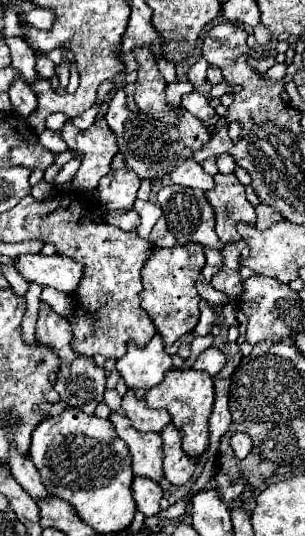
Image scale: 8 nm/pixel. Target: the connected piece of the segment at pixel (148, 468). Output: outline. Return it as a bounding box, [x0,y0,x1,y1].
[109,413,163,481]

